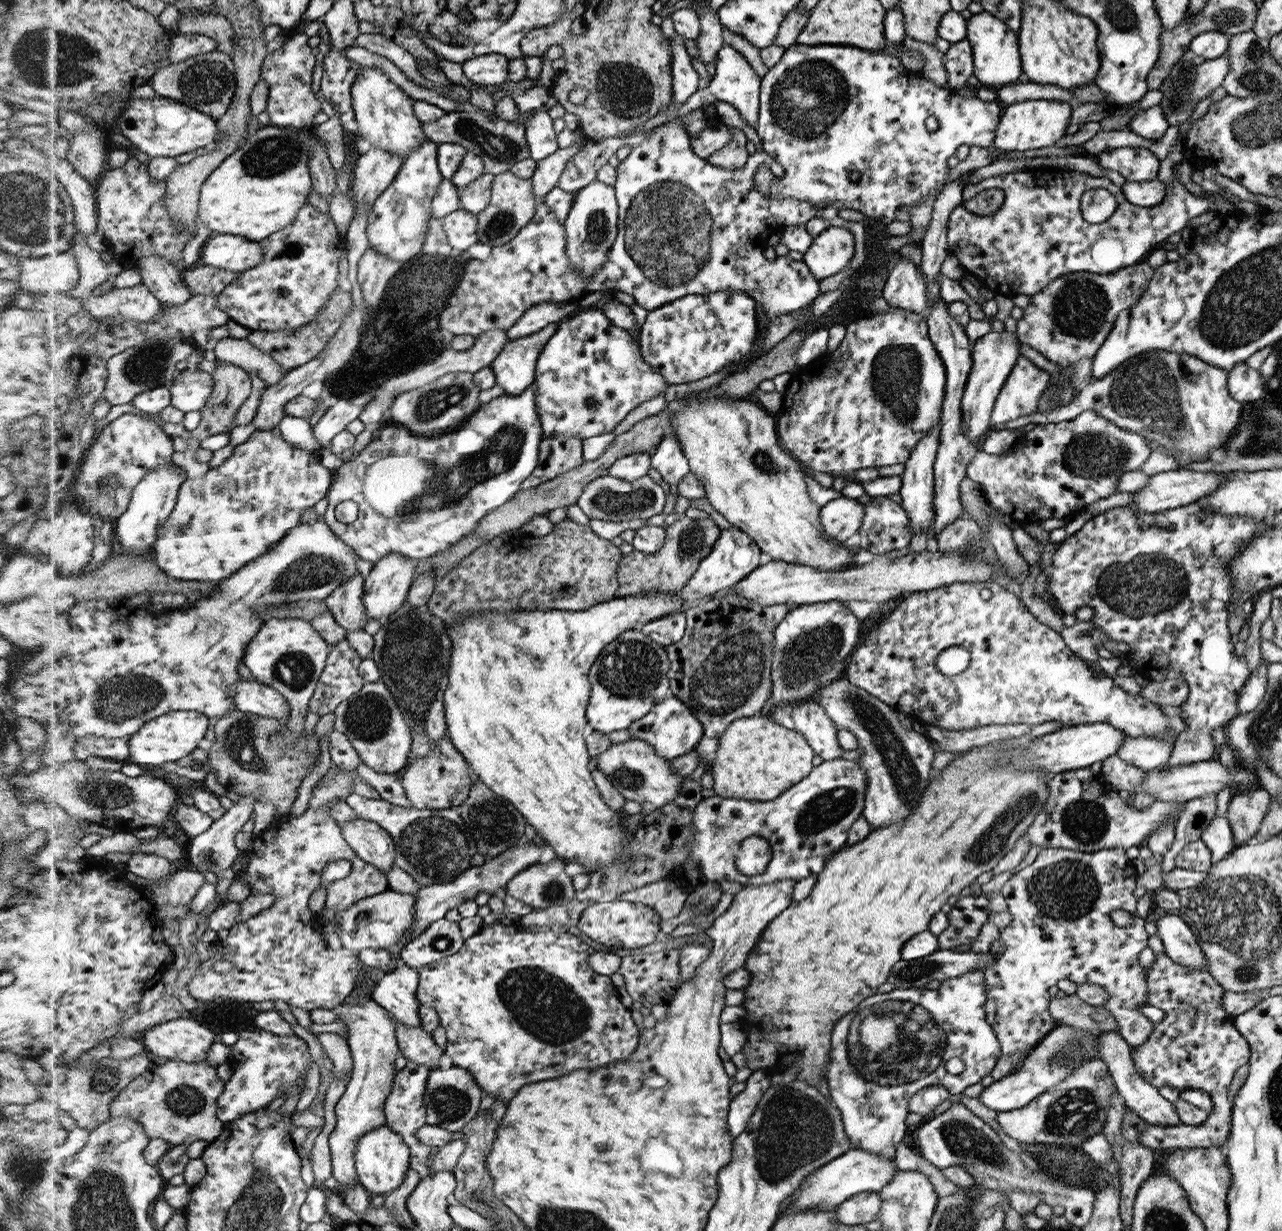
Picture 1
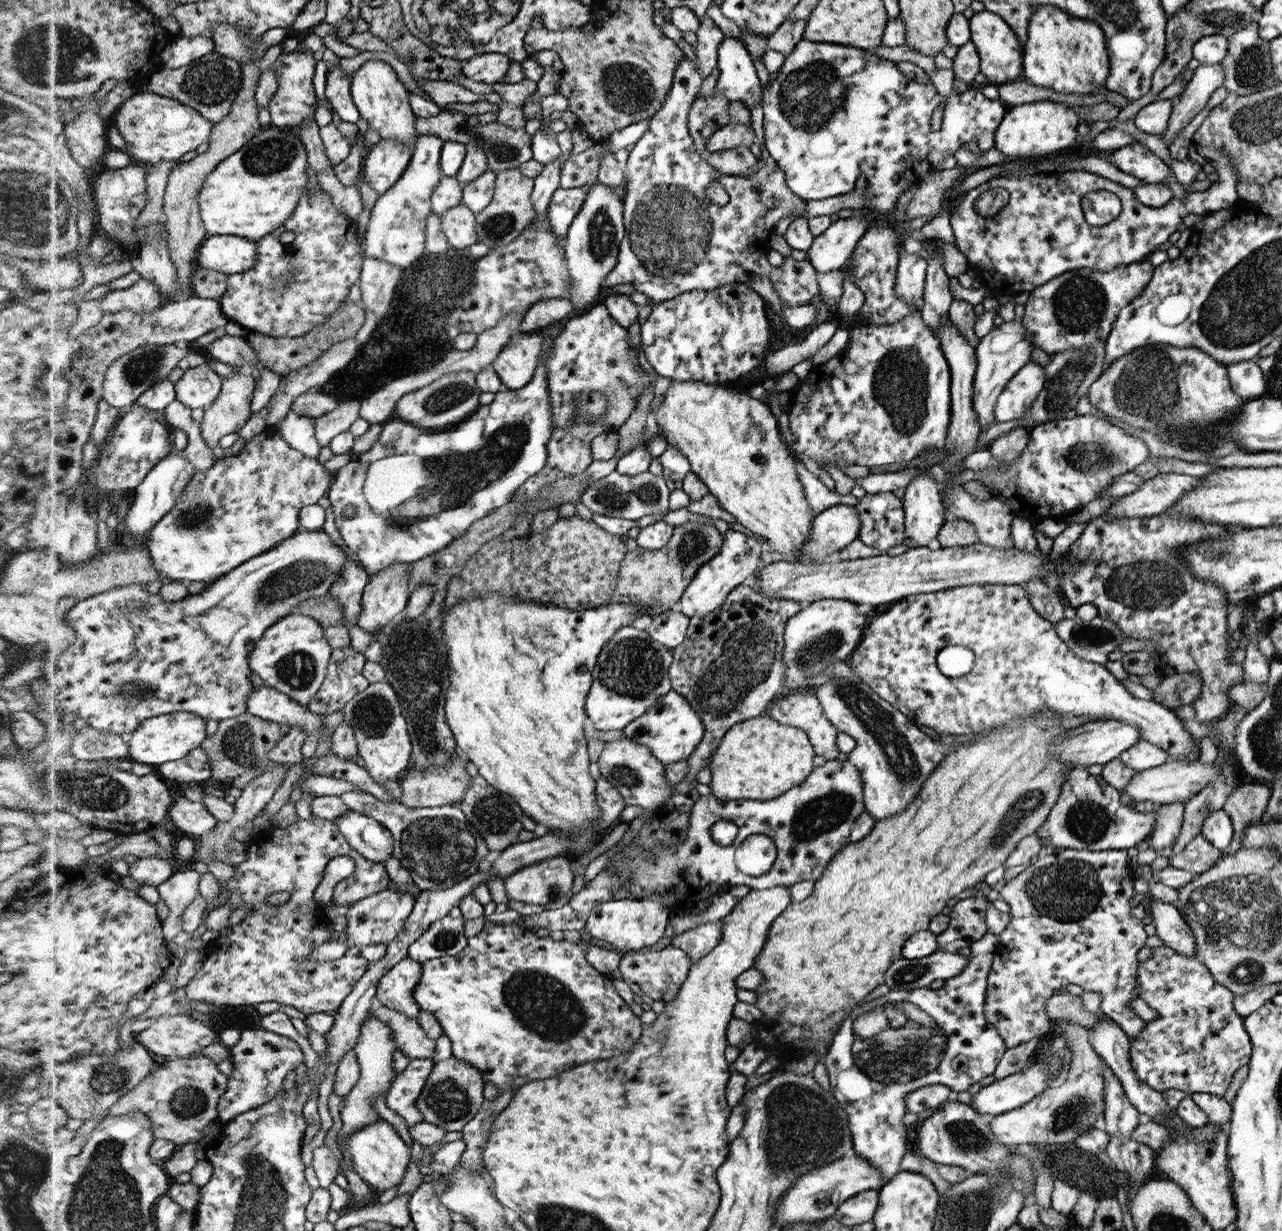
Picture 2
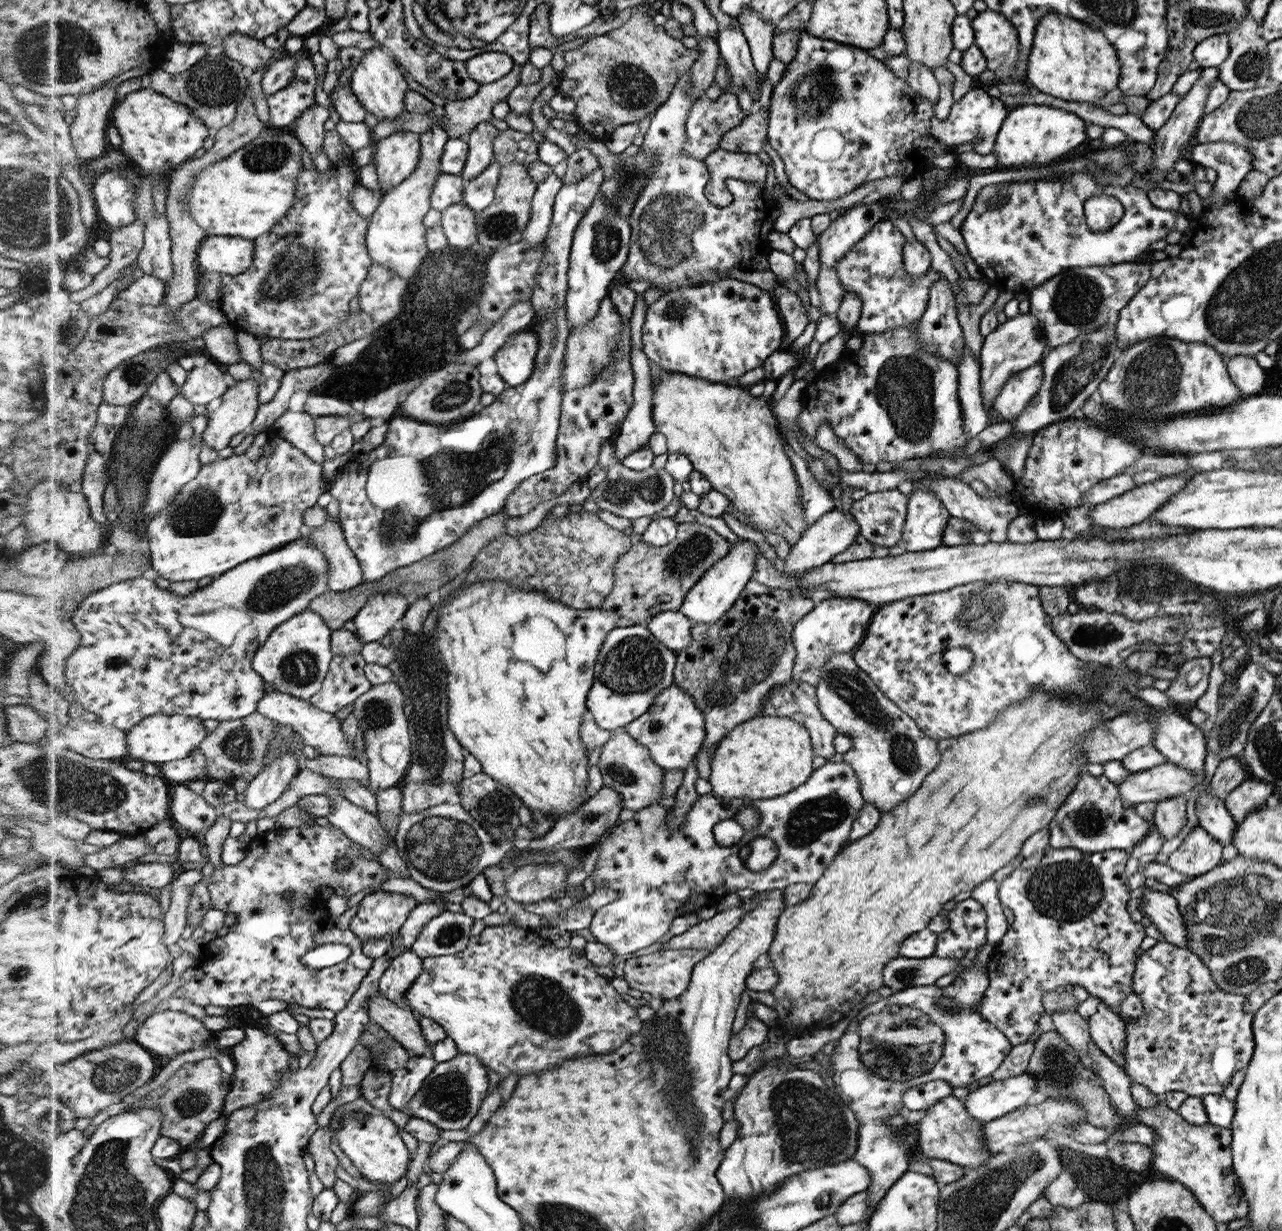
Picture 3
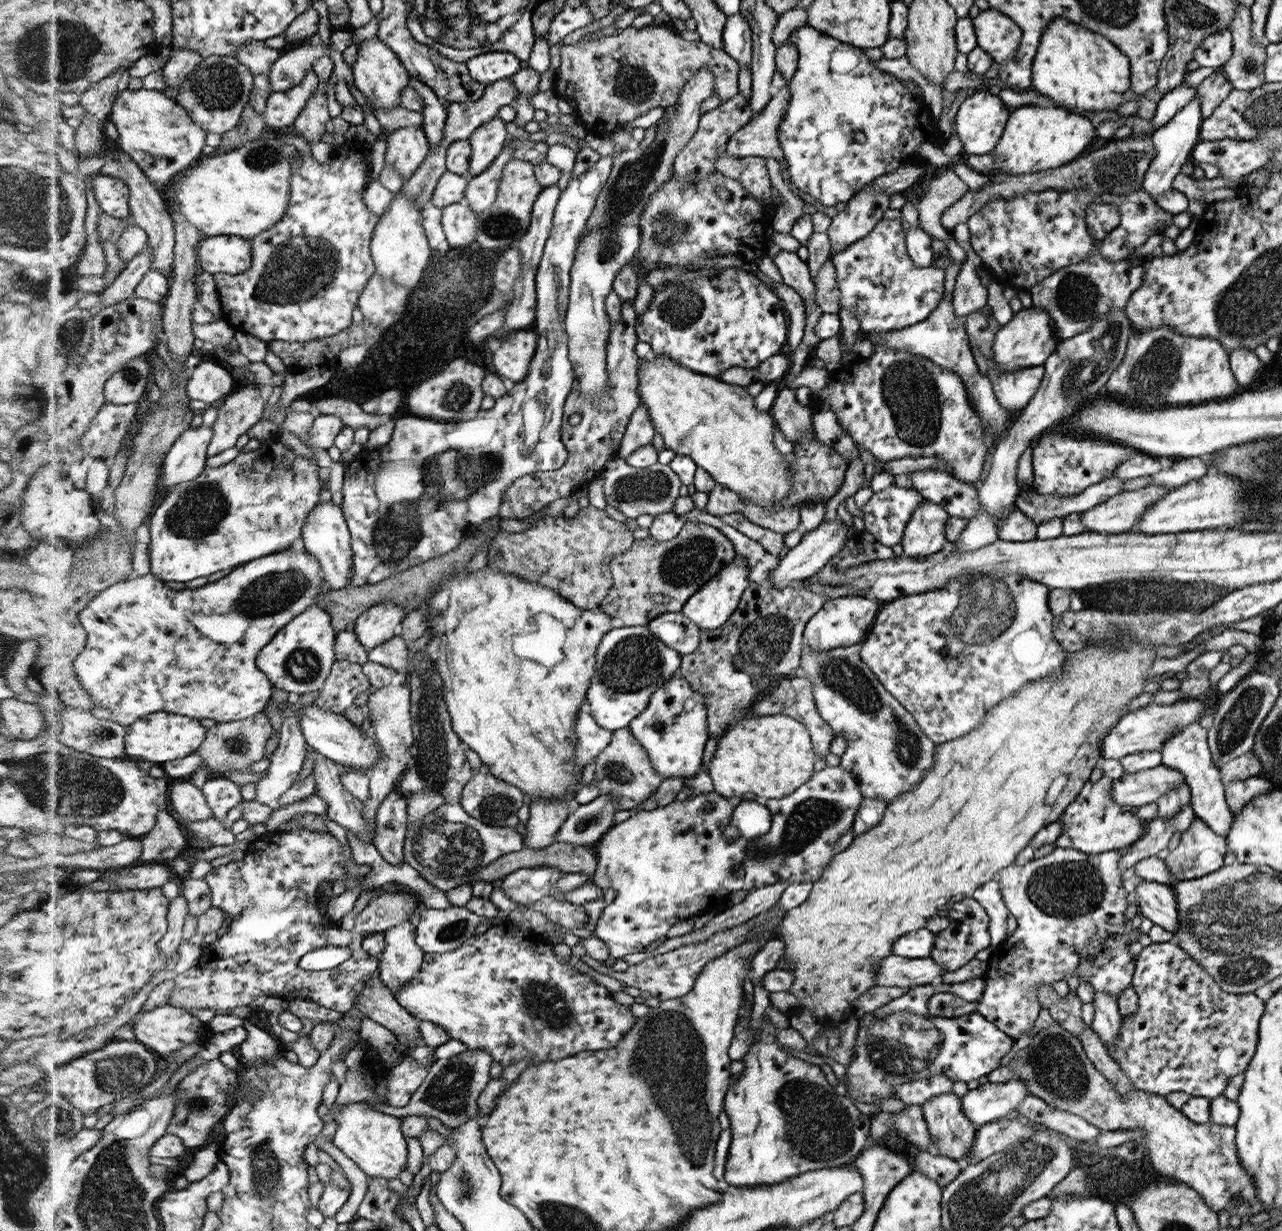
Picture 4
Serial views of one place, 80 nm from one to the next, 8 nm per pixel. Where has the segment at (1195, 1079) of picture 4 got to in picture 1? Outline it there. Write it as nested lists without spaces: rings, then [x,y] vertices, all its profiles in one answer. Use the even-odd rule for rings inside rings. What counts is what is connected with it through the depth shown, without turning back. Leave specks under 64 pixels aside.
[[[1163,952],[1146,972],[1147,1005],[1158,1008],[1165,1017],[1155,1023],[1147,1042],[1135,1047],[1132,1054],[1135,1069],[1143,1080],[1157,1089],[1175,1086],[1180,1090],[1202,1089],[1208,1092],[1213,1109],[1202,1127],[1168,1127],[1149,1124],[1141,1136],[1142,1146],[1150,1149],[1212,1148],[1222,1146],[1231,1136],[1232,1098],[1230,1088],[1236,1071],[1249,1063],[1248,1041],[1234,1026],[1234,1015],[1224,1011],[1224,988],[1210,971],[1194,971],[1172,961]]]

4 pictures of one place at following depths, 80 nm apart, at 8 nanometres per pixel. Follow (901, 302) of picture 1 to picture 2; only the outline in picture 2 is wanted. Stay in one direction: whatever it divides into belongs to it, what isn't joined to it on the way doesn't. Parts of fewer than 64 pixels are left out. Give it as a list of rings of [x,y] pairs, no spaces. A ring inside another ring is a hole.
[[[899,252],[898,286],[896,294],[907,299],[908,304],[922,307],[925,291],[927,259],[918,255]]]

